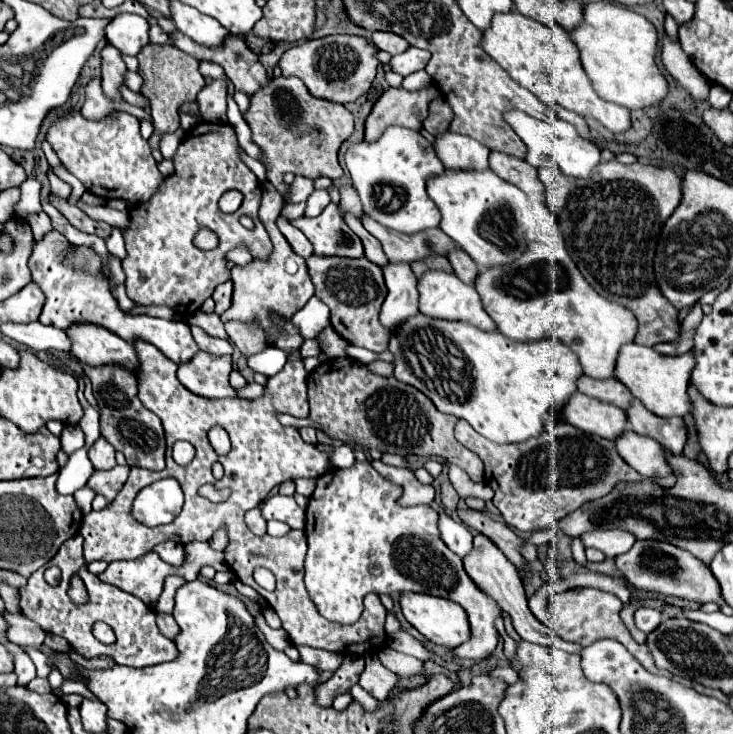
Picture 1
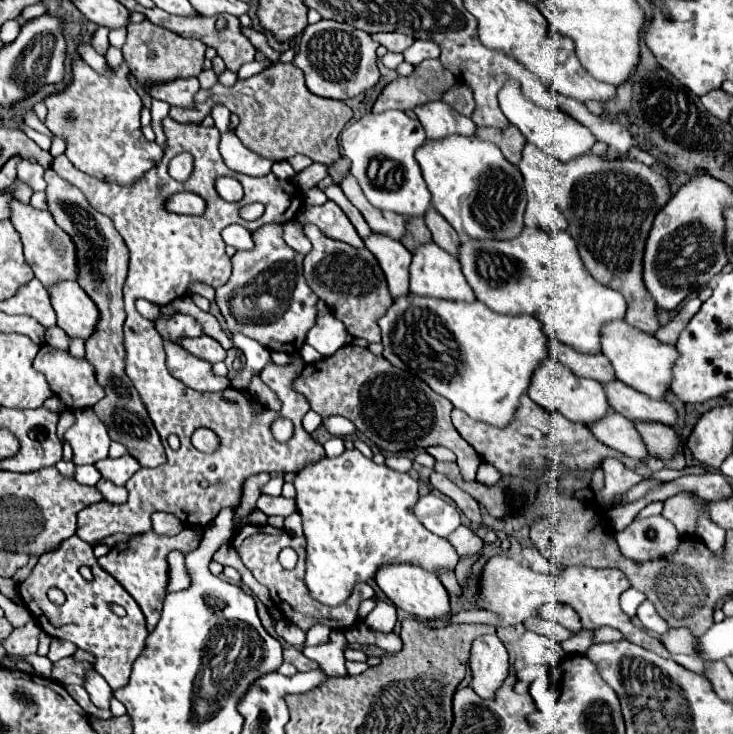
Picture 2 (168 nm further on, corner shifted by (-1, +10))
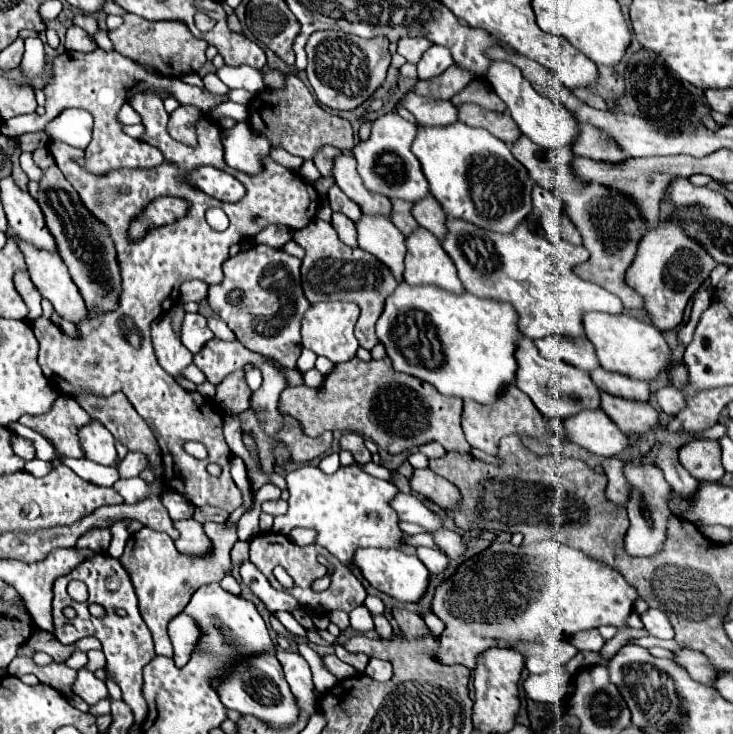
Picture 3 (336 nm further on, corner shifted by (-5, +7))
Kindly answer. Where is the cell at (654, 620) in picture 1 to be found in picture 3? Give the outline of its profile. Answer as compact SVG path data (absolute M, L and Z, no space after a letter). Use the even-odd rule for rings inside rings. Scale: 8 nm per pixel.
M648 609L640 615L644 627L648 629L648 633L652 637L658 637L658 639L672 639L674 637L674 629L672 625L668 623L668 617L664 611L660 609Z

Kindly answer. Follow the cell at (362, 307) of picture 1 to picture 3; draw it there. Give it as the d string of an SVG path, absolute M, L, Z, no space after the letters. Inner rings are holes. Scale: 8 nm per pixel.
M312 219L304 229L296 229L292 233L292 239L306 249L306 257L302 259L302 287L306 299L310 303L320 303L320 301L356 303L360 307L360 317L354 329L358 343L364 349L372 349L374 345L378 345L380 339L374 333L374 325L382 315L386 297L392 295L392 291L398 285L390 269L384 267L384 263L380 263L374 255L344 245L338 239L332 225L322 219Z

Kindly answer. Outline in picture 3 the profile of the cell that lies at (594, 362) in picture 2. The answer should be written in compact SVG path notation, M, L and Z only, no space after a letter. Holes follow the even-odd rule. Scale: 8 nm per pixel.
M550 335L548 339L536 339L534 345L538 347L542 357L548 359L558 359L564 363L570 363L586 373L592 373L594 369L600 367L600 361L596 357L594 345L580 337L580 339L568 339L560 335Z

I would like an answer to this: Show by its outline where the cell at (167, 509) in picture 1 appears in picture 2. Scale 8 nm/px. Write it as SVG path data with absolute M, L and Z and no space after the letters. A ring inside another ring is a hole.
M104 478L96 484L96 488L104 494L104 500L114 502L114 504L122 504L128 498L128 490L124 486L116 486L116 484L112 484L112 482L104 480Z

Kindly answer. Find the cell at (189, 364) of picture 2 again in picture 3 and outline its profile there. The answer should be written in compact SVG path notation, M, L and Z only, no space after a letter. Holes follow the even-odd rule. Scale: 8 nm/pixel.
M168 315L152 323L152 343L162 369L172 377L182 377L182 371L192 363L192 353L180 343L180 337L174 335Z

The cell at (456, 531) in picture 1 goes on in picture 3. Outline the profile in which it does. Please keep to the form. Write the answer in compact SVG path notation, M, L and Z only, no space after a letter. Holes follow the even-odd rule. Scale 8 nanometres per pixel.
M400 493L394 501L392 507L396 507L396 513L400 515L402 521L408 523L416 523L420 527L424 527L426 531L440 531L444 529L444 517L432 513L422 499L418 499L416 495L404 495Z

